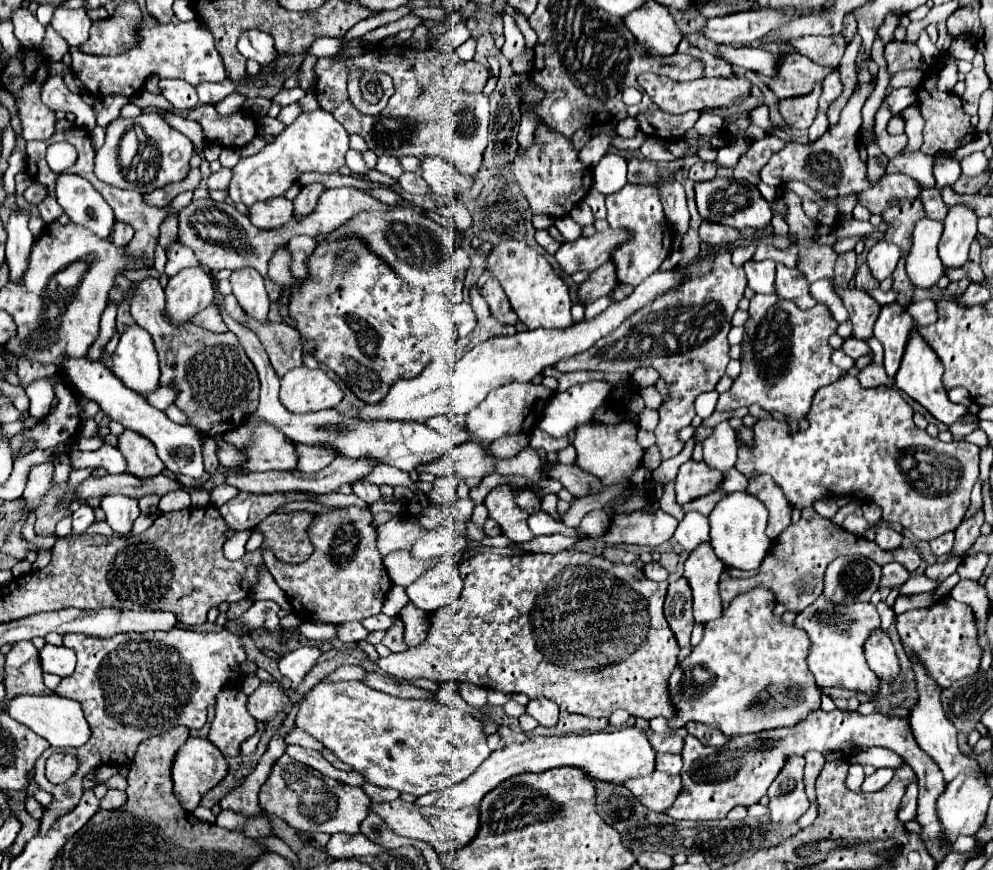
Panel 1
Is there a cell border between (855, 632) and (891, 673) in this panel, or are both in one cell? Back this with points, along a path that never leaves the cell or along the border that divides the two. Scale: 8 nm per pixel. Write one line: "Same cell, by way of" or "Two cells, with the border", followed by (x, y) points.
Two cells, with the border (878, 678), (878, 675), (869, 667), (865, 659), (863, 645), (868, 639), (870, 632), (873, 629), (880, 628)

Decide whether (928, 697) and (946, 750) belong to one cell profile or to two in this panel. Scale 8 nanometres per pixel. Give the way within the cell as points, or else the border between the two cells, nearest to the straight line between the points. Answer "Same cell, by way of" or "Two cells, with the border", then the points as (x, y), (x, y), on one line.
Same cell, by way of (930, 724)

